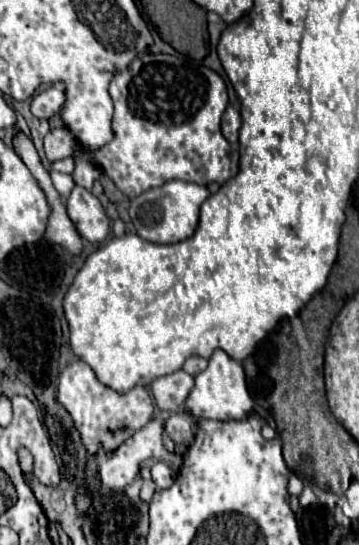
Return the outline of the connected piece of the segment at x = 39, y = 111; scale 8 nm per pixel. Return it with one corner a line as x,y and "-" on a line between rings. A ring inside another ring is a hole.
46,88
44,92
40,92
38,96
34,96
30,110
36,118
52,118
54,114
60,112
60,106
64,104
64,92
58,88

